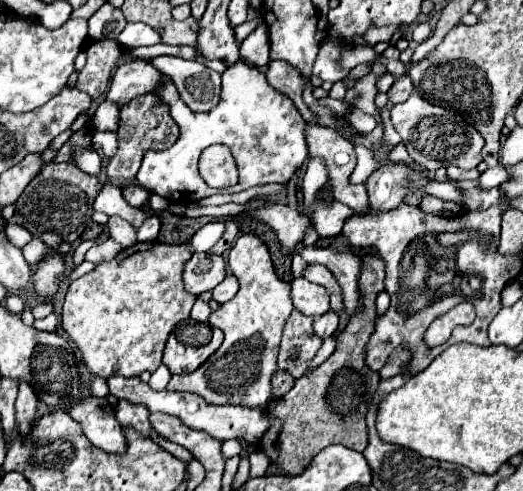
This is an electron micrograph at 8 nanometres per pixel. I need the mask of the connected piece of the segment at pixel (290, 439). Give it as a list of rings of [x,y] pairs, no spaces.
[[[362,255],[360,297],[364,299],[364,307],[360,307],[360,311],[356,311],[356,317],[350,317],[348,327],[338,333],[336,351],[310,375],[298,379],[282,399],[276,399],[268,407],[272,425],[258,447],[262,447],[262,451],[290,475],[304,471],[304,467],[318,455],[318,451],[332,443],[340,443],[360,453],[368,445],[368,429],[364,417],[370,395],[378,387],[380,375],[366,365],[364,351],[370,335],[374,333],[376,295],[384,291],[384,267],[386,265],[380,255]]]

